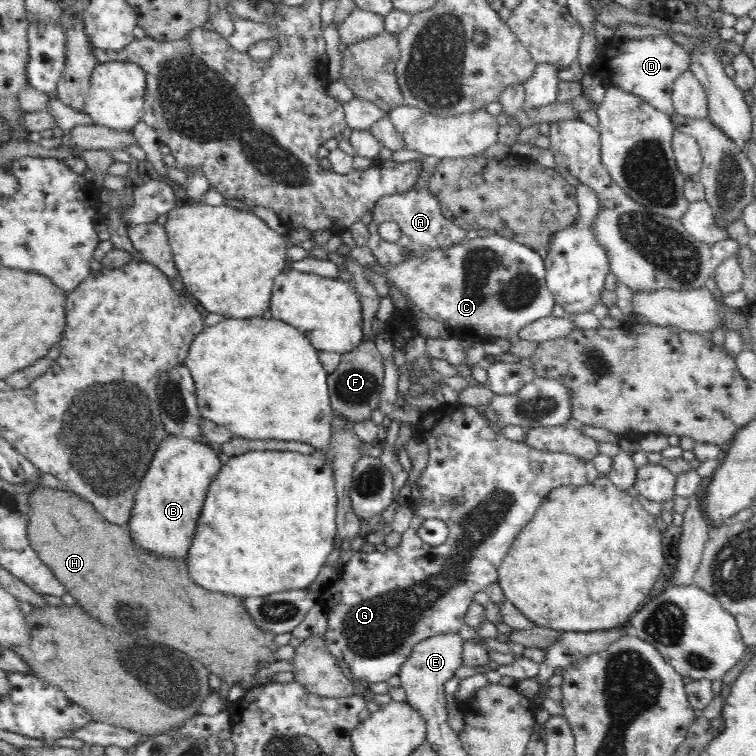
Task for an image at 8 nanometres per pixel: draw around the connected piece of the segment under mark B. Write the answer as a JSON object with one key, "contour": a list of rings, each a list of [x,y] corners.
{"contour":[[[166,436],[154,453],[132,504],[127,526],[134,543],[158,557],[185,560],[196,534],[205,496],[221,466],[210,444],[189,437]]]}

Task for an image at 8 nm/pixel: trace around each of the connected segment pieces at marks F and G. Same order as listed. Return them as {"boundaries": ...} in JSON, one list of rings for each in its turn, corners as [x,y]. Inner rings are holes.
{"boundaries":[[[[372,340],[364,341],[350,352],[341,354],[338,368],[327,374],[329,398],[335,414],[352,423],[370,419],[372,411],[376,410],[380,403],[385,377],[384,361],[382,353]]],[[[458,404],[458,405],[440,405],[440,408],[436,407],[436,410],[432,409],[432,412],[428,412],[428,420],[420,420],[419,424],[415,424],[415,435],[419,438],[423,438],[428,444],[428,463],[424,468],[424,474],[420,479],[418,485],[420,492],[422,492],[422,502],[418,504],[418,512],[414,513],[414,520],[411,520],[409,528],[402,535],[399,545],[389,548],[384,554],[380,554],[378,551],[372,553],[366,553],[362,551],[356,551],[351,558],[341,566],[339,570],[339,576],[334,580],[329,587],[320,593],[320,603],[324,608],[324,612],[327,615],[327,632],[325,637],[327,638],[327,650],[336,658],[337,662],[345,663],[345,667],[350,669],[351,673],[354,673],[356,677],[362,683],[368,682],[386,682],[392,676],[397,676],[402,668],[402,664],[412,656],[414,647],[428,638],[434,638],[434,636],[444,636],[444,634],[459,634],[461,629],[465,625],[463,618],[468,610],[468,607],[474,601],[474,593],[478,593],[486,589],[490,584],[499,582],[498,569],[510,550],[512,543],[516,540],[519,532],[525,527],[528,520],[532,520],[534,512],[536,512],[538,506],[542,504],[545,496],[553,489],[564,485],[580,485],[584,486],[589,482],[594,482],[599,476],[598,470],[594,467],[594,463],[590,460],[584,460],[577,456],[568,453],[556,453],[541,451],[529,447],[524,441],[514,441],[506,438],[502,433],[497,433],[496,428],[492,426],[486,416],[481,413],[481,408],[472,407],[470,405]],[[455,498],[459,505],[452,507],[450,500]],[[428,518],[440,518],[443,520],[449,528],[449,535],[444,543],[438,546],[431,546],[424,543],[418,535],[418,528]]]]}

